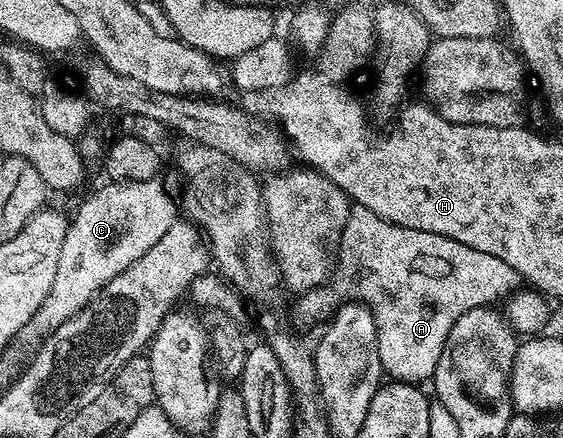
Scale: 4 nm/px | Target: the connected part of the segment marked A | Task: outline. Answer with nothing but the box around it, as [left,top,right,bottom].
[332,203,523,385]

